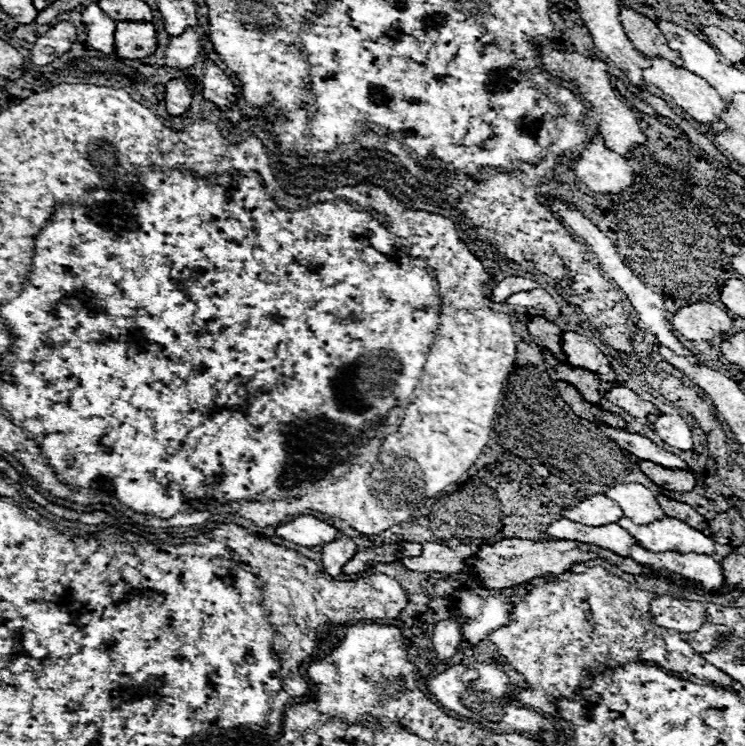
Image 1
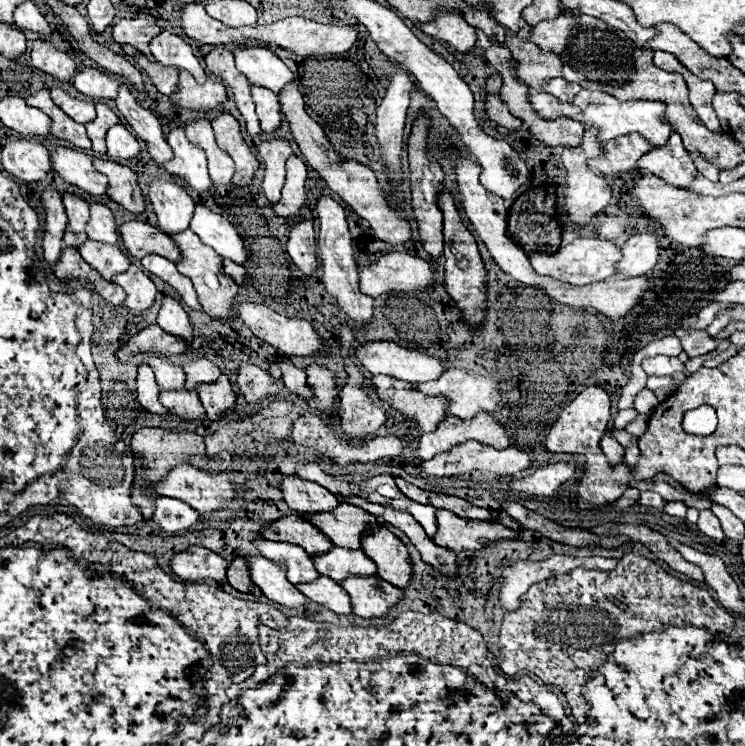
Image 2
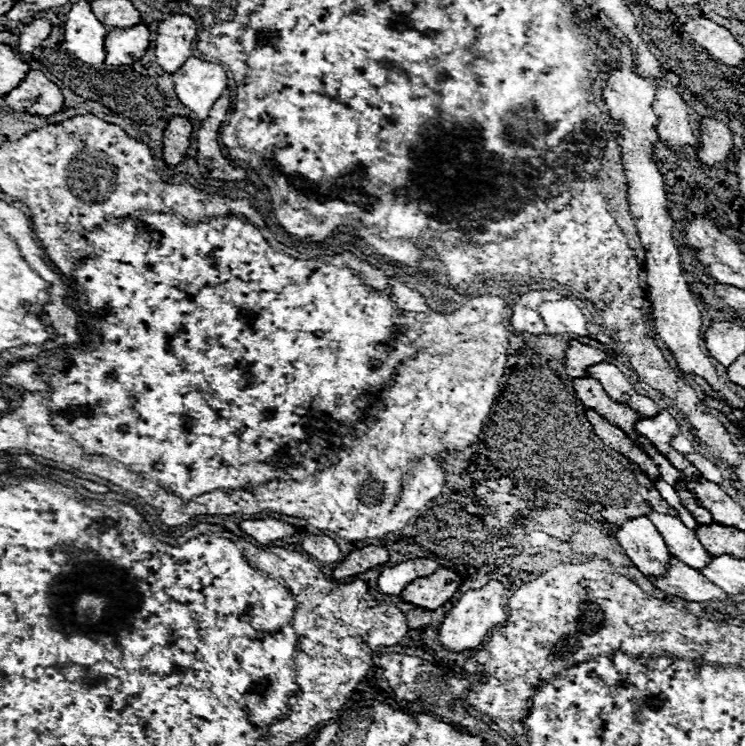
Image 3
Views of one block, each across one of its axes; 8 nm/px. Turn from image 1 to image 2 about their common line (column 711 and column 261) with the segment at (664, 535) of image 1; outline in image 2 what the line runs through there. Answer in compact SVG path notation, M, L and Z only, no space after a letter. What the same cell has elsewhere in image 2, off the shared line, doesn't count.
M258 538L256 542L258 542L258 550L262 556L276 560L276 562L284 562L288 566L286 576L292 584L316 580L316 576L320 576L312 564L310 554L304 552L304 548L288 544L288 542L272 542L266 538Z

